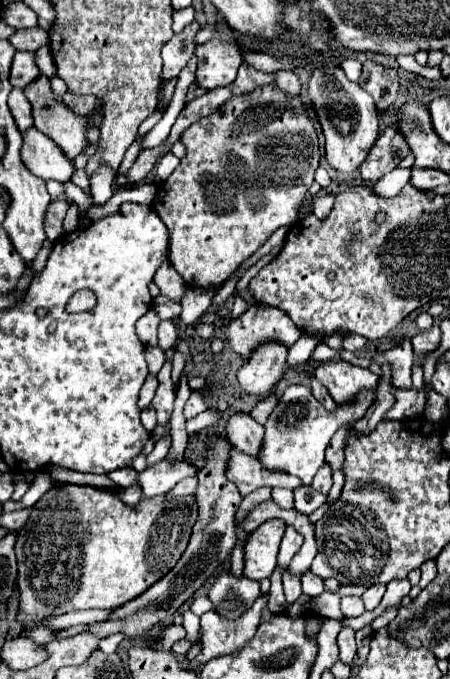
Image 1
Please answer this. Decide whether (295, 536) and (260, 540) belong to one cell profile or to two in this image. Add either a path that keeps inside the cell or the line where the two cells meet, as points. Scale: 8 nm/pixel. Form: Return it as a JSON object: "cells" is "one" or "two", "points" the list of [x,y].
{"cells":"two","points":[[280,566],[278,564],[278,554],[280,544],[282,538],[284,537],[287,525]]}

